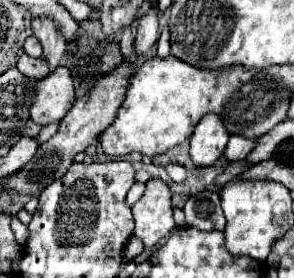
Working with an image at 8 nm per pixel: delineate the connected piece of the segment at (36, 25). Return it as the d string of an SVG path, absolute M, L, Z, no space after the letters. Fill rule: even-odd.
M32 18L32 32L44 48L44 56L50 70L60 66L66 52L66 40L64 34L60 34L56 22L52 22L52 18Z

